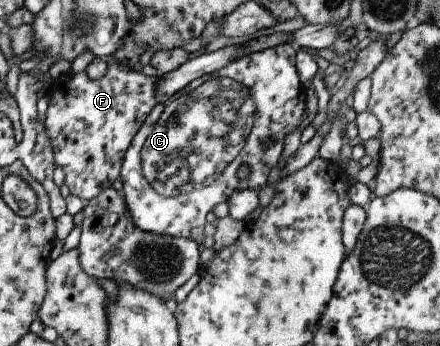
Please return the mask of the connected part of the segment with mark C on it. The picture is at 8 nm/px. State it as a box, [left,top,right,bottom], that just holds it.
[118,44,306,247]

